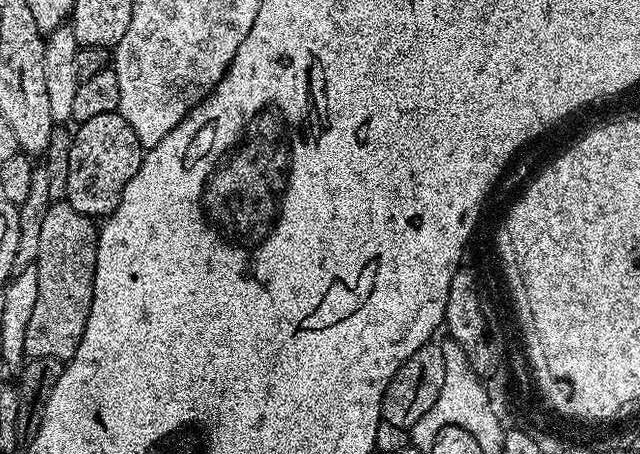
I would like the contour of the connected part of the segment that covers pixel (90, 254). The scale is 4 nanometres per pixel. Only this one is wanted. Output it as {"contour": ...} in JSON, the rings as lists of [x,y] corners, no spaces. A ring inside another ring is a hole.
{"contour":[[[67,201],[53,202],[52,206],[46,209],[46,217],[42,217],[42,237],[38,237],[38,257],[34,266],[38,269],[38,302],[34,304],[34,309],[30,313],[30,321],[26,325],[26,349],[25,356],[28,359],[40,357],[58,358],[63,361],[70,360],[78,349],[82,341],[82,333],[86,333],[86,321],[90,321],[90,305],[94,301],[94,273],[96,272],[96,262],[98,261],[98,227],[93,216],[78,213],[78,209],[71,207]]]}

